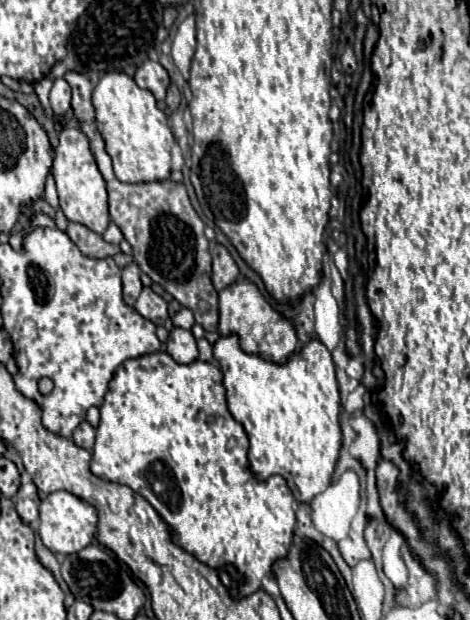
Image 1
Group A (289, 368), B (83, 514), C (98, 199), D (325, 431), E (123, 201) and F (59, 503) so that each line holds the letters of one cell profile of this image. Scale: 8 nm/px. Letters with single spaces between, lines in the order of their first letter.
A D
B F
C
E

